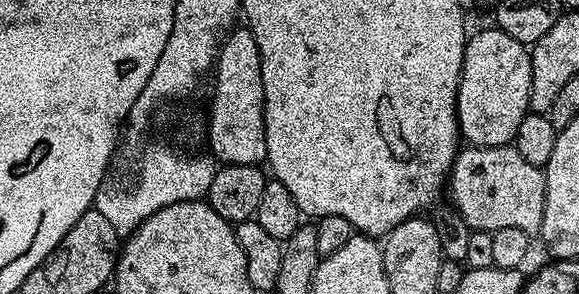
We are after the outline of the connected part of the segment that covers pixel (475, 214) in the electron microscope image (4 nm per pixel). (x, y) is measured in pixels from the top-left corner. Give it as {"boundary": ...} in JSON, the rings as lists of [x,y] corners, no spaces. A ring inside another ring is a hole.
{"boundary":[[[514,146],[502,148],[461,147],[448,173],[447,195],[452,195],[451,207],[460,213],[469,229],[497,232],[514,226],[529,234],[539,233],[546,206],[544,168],[530,166]]]}

